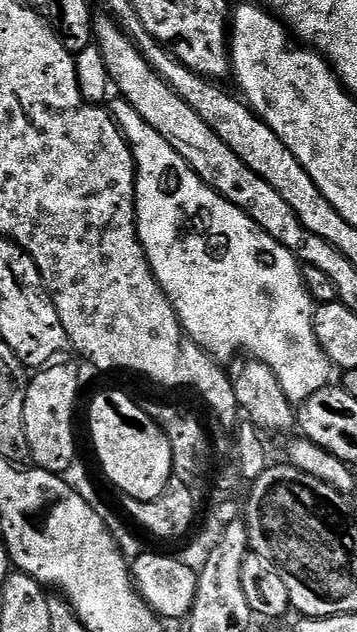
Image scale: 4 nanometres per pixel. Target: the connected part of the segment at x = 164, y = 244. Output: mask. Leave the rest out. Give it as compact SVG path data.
M122 99L113 101L110 102L109 112L119 125L123 138L127 141L127 146L131 148L131 154L135 160L135 226L139 232L139 242L149 259L149 267L153 271L157 283L163 288L169 303L177 311L179 322L183 324L184 331L209 356L214 357L220 363L230 362L232 358L239 355L234 355L234 353L239 353L244 349L247 352L244 354L248 358L265 363L271 368L273 375L277 375L277 383L281 383L281 391L285 391L285 395L293 403L302 403L309 399L309 395L317 395L317 391L321 391L326 385L332 384L333 366L325 355L321 343L317 343L317 331L315 330L317 306L303 282L301 262L285 247L281 247L281 243L277 243L277 239L273 239L265 231L261 231L261 227L257 227L257 223L253 223L253 219L249 219L249 215L245 215L245 211L233 207L233 203L229 203L224 197L217 195L217 191L209 188L189 167L189 163L185 163L185 159L181 159L181 155L177 155L177 151L173 151L173 147L169 147L169 143L165 143L165 139L161 139L161 135L157 135L157 131L153 131L153 127L149 127L149 123L145 123L145 119L141 119L141 115L137 115L137 111L133 111L133 107L129 107L127 101Z

